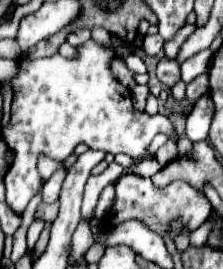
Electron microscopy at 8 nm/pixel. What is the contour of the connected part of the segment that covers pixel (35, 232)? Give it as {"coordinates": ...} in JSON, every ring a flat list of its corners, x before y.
{"coordinates":[[35,220,27,231,27,247,34,248,40,234,44,228,45,222,42,220]]}

